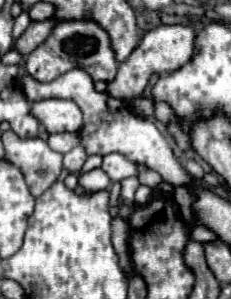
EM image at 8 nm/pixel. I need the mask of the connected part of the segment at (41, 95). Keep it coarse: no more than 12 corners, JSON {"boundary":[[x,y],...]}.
{"boundary":[[84,70],[24,78],[30,102],[74,100],[88,154],[124,154],[192,186],[168,140]]}

